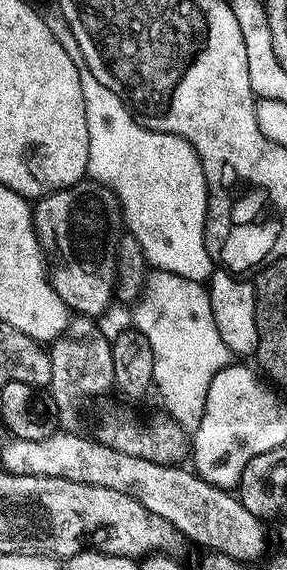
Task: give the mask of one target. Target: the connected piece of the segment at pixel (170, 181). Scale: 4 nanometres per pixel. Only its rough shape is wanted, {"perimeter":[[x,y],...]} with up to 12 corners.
{"perimeter":[[79,67],[88,175],[156,271],[208,281],[209,191],[186,140]]}

